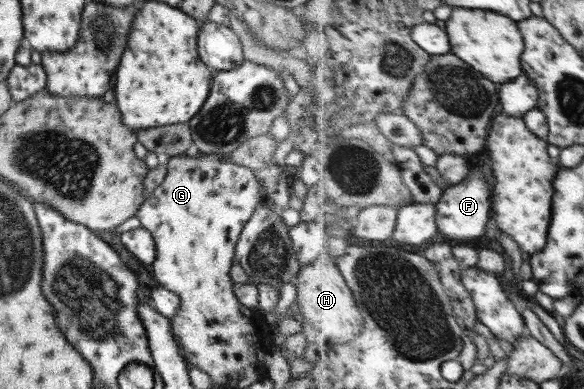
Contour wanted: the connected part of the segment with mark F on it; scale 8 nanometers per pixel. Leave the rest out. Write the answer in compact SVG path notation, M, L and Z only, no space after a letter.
M473 166L471 176L468 179L462 180L459 184L448 186L442 197L436 204L437 224L439 232L450 243L463 243L475 238L481 238L486 234L488 229L488 221L493 212L493 186L483 176L479 170L475 170Z

